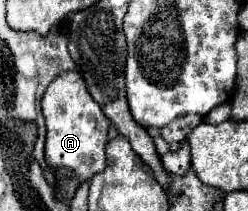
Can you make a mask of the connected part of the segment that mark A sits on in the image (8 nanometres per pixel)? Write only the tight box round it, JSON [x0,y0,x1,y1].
[42,71,108,183]

